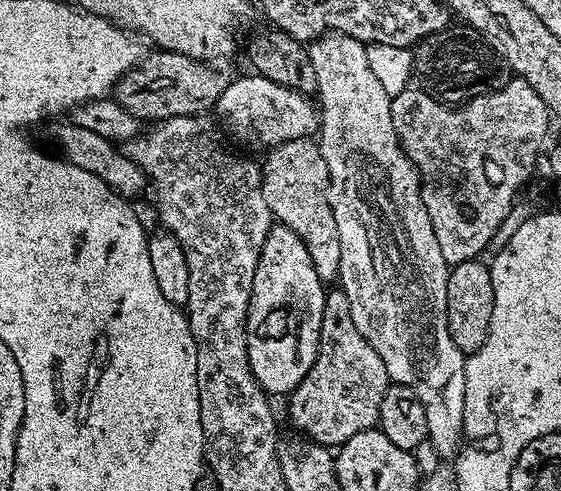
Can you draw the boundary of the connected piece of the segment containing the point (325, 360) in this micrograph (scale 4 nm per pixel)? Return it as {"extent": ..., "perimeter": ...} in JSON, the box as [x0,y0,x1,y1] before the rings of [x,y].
{"extent":[287,288,389,448],"perimeter":[[[340,288],[326,289],[315,364],[287,398],[289,418],[297,429],[294,431],[320,446],[340,448],[355,432],[374,429],[380,423],[383,396],[389,385],[389,373],[379,360],[379,352],[363,340],[355,320],[351,320],[347,296]]]}

